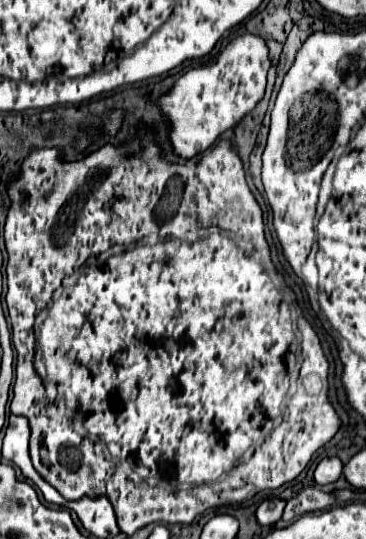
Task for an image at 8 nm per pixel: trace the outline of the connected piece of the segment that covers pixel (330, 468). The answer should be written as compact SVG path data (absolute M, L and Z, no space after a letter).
M325 458L325 460L321 460L317 464L317 468L315 468L315 482L319 486L323 486L323 484L331 484L331 482L339 480L341 468L343 468L343 464L341 464L339 458Z

